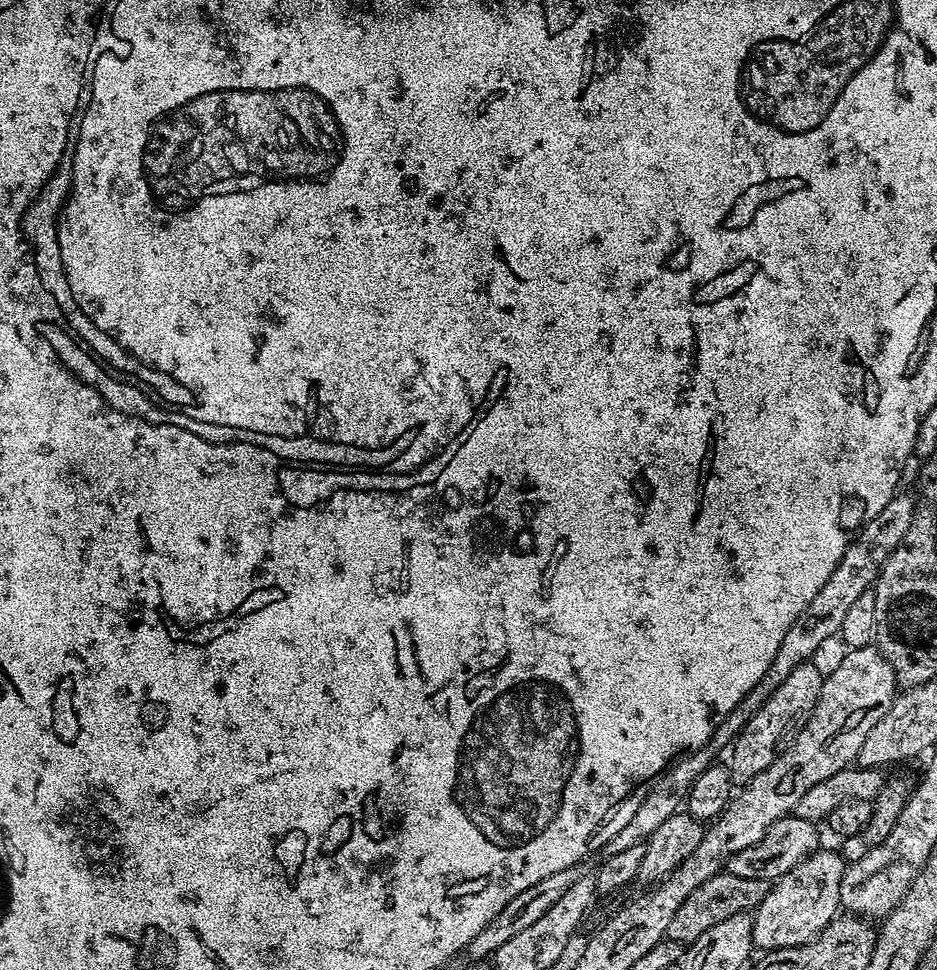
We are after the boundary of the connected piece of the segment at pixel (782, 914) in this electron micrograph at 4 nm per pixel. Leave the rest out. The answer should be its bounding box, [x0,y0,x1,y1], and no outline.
[752,850,846,950]

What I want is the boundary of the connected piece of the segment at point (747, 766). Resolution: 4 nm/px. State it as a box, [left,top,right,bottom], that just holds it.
[726,663,825,785]

